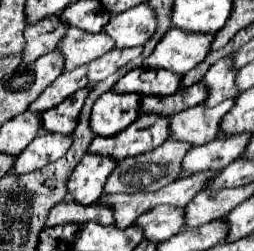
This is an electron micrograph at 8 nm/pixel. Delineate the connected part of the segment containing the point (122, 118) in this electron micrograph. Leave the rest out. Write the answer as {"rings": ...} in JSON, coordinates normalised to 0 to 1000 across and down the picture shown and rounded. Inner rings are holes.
{"rings":[[[409,371],[362,426],[362,522],[402,546],[441,546],[504,506],[551,458],[551,371]]]}

